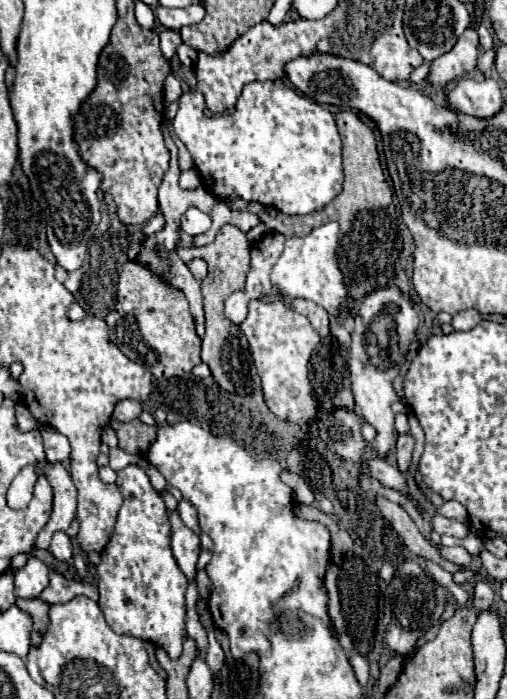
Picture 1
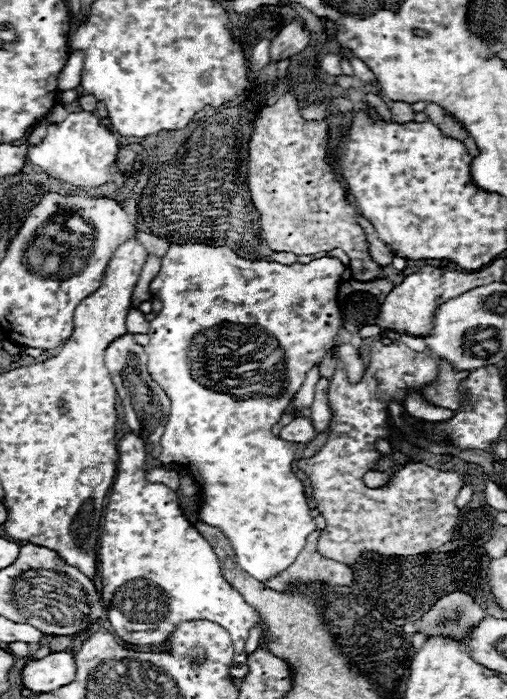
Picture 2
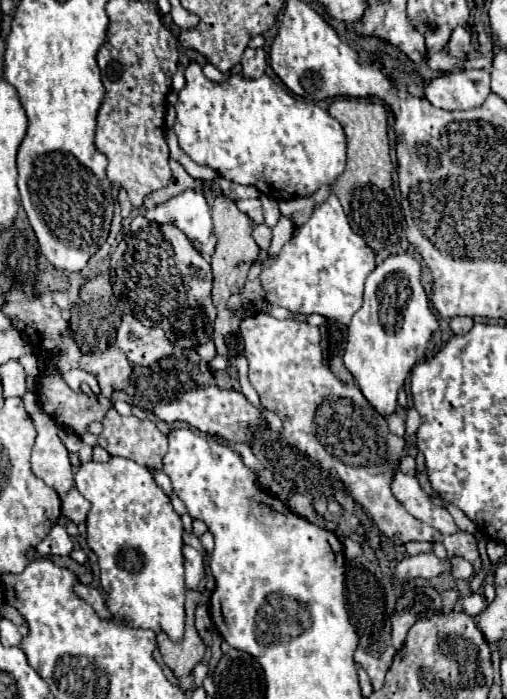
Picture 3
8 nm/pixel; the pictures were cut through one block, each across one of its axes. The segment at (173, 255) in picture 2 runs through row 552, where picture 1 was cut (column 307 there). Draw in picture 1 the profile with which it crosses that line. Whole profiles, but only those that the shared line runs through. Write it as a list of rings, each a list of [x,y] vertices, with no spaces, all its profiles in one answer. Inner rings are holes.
[[[328,222],[320,228],[314,228],[304,238],[288,238],[282,256],[272,268],[272,282],[276,290],[286,296],[300,296],[320,304],[330,316],[340,312],[342,300],[348,296],[348,288],[344,288],[344,274],[336,264],[336,246],[338,246],[338,224]]]

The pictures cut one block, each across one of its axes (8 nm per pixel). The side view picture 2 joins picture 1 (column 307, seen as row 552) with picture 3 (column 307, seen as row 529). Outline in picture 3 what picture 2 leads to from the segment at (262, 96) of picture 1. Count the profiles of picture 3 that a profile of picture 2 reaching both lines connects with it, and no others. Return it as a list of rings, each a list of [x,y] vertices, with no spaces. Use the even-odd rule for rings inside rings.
[[[190,62],[186,72],[186,86],[178,92],[174,132],[178,144],[196,164],[204,164],[238,184],[252,184],[268,198],[302,198],[316,192],[322,184],[332,184],[346,166],[346,134],[338,120],[328,116],[328,110],[310,100],[296,98],[286,88],[278,86],[270,76],[246,78],[234,74],[222,82],[208,80],[198,62]]]

